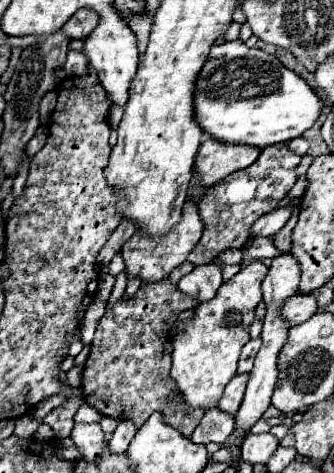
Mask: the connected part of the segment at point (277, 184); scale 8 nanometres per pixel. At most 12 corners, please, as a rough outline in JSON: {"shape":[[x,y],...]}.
{"shape":[[269,145],[199,201],[205,265],[249,227],[295,185],[301,157]]}

